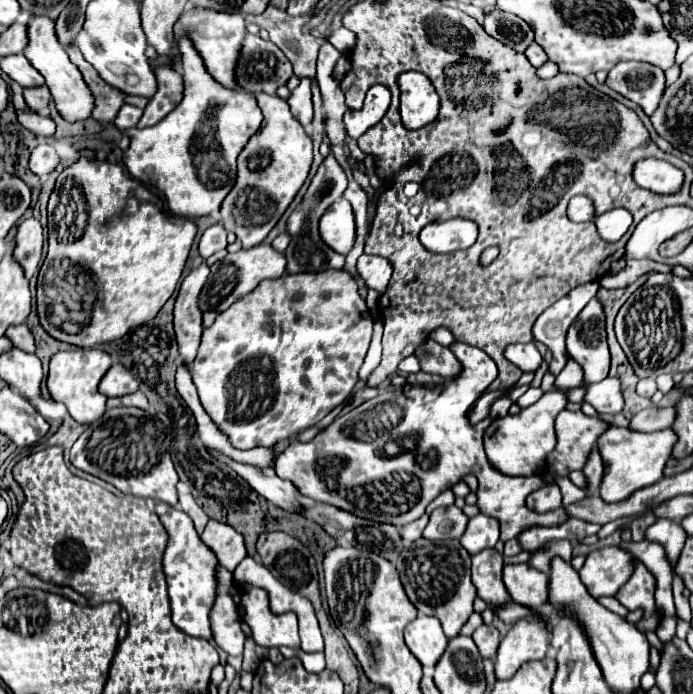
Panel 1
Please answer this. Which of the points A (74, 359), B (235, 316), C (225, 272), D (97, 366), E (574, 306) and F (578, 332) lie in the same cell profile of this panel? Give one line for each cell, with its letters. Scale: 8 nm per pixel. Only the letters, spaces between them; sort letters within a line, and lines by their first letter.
A D
B
C
E
F

